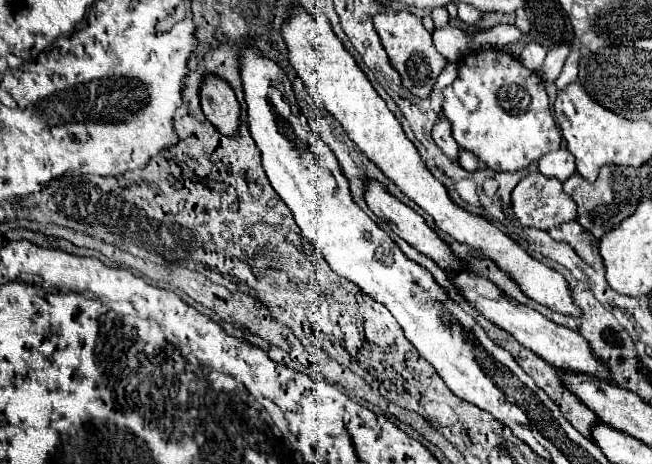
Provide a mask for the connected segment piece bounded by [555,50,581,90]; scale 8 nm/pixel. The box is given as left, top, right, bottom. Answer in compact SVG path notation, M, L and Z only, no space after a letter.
M573 50L573 52L567 56L567 60L565 60L565 66L563 66L563 72L561 72L561 76L555 80L555 86L557 86L559 90L563 90L565 86L569 86L571 82L575 82L575 80L577 80L579 58L581 58L581 54L579 54L577 50Z

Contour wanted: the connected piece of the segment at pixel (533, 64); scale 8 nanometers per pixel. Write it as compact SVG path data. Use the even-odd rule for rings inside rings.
M529 42L529 44L523 48L523 52L521 52L521 62L523 62L527 68L531 68L531 70L537 72L537 70L541 68L541 64L543 64L546 53L547 49L539 46L537 42Z

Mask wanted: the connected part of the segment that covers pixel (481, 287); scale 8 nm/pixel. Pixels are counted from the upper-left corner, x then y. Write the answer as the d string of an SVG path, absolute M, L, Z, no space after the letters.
M461 268L459 272L449 274L449 278L451 278L451 284L457 288L457 292L477 312L481 312L491 324L509 332L519 344L533 350L537 356L541 356L551 366L567 366L571 370L583 370L585 374L599 374L601 378L607 378L607 382L611 382L607 368L601 362L595 362L595 354L591 354L591 348L587 346L587 340L581 338L581 334L575 334L569 328L557 326L555 322L549 322L547 318L543 318L533 308L519 304L515 298L511 298L503 290L499 290L487 276L479 276L475 272L467 270L467 268Z

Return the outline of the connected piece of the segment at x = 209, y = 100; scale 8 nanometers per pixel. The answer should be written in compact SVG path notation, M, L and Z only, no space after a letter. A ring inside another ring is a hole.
M207 74L207 78L203 78L203 86L199 88L199 100L203 114L221 134L235 134L239 128L241 108L231 86L225 80Z

